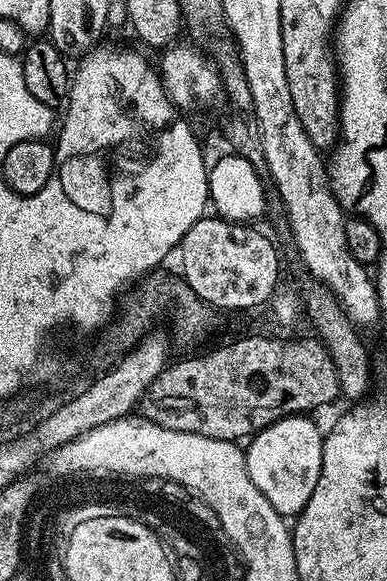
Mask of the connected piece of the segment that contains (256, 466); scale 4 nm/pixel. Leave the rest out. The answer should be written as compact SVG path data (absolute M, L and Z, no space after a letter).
M307 415L282 417L272 425L268 425L246 446L247 466L253 483L269 499L271 506L278 513L297 515L309 503L309 495L313 495L313 487L317 487L317 479L323 466L323 438L317 426Z

